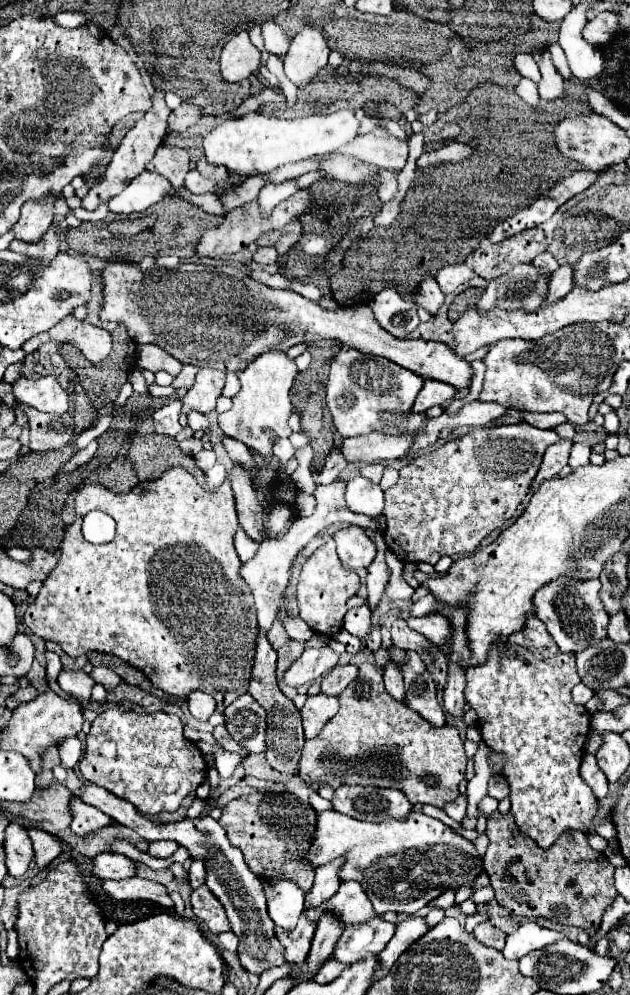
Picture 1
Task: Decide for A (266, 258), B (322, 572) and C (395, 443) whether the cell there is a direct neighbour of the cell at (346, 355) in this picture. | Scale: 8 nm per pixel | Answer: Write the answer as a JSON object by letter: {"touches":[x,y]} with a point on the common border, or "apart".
{"A":"apart","B":"apart","C":{"touches":[382,430]}}

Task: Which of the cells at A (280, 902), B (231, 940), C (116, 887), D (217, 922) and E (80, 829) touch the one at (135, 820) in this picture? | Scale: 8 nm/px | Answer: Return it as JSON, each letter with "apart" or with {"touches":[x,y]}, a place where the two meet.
{"A":{"touches":[266,904]},"B":{"touches":[237,938]},"C":"apart","D":{"touches":[220,903]},"E":{"touches":[97,808]}}

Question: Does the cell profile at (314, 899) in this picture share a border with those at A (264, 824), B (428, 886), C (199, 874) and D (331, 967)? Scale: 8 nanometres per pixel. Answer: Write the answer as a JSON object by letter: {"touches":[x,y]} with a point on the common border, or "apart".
{"A":{"touches":[312,881]},"B":{"touches":[333,860]},"C":"apart","D":"apart"}

